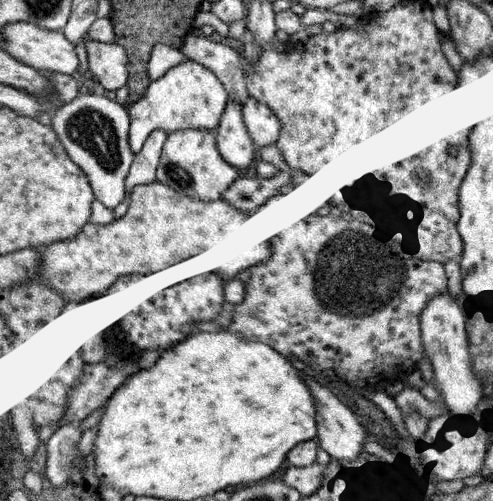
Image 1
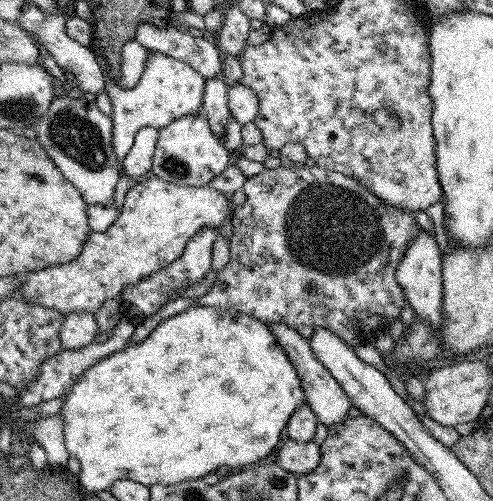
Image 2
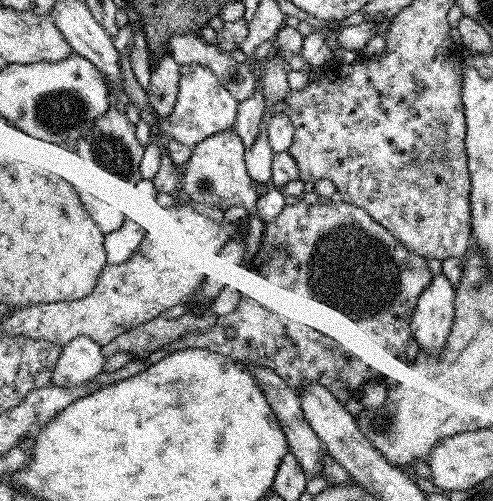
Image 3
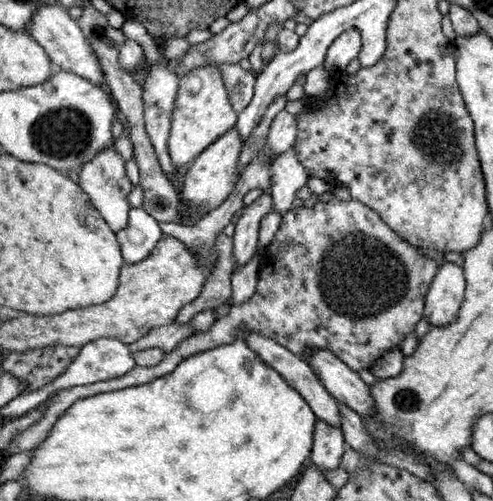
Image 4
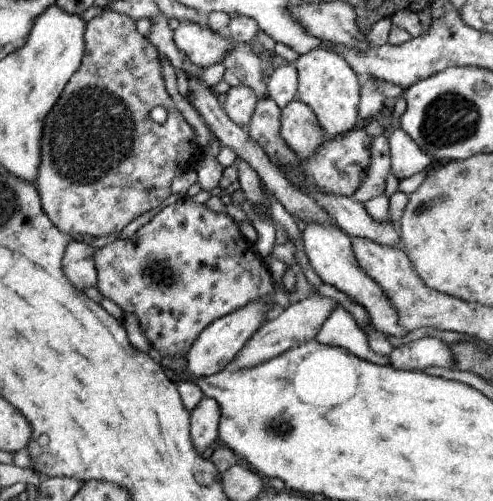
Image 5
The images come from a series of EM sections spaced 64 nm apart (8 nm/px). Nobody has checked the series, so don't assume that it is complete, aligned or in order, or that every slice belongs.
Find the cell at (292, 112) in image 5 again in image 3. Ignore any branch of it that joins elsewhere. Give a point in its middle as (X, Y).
(216, 175)

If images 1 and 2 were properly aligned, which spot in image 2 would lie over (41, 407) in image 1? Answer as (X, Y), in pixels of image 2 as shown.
(24, 384)

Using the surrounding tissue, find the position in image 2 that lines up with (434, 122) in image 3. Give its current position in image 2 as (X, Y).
(395, 76)

